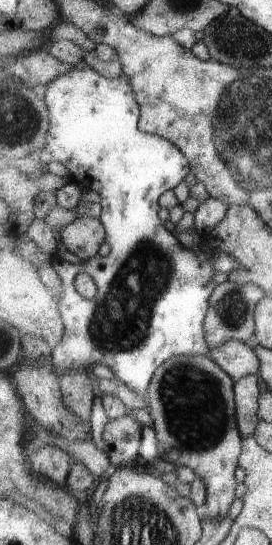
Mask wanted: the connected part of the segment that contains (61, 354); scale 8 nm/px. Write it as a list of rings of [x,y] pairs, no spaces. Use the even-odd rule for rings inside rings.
[[[83,60],[77,66],[73,67],[71,71],[66,74],[60,75],[59,78],[54,79],[53,83],[47,86],[47,92],[44,100],[47,102],[49,113],[52,117],[50,123],[48,142],[42,151],[42,158],[45,163],[49,161],[58,161],[65,165],[66,169],[73,179],[77,180],[77,184],[81,185],[83,189],[92,190],[96,189],[100,193],[100,205],[102,206],[101,215],[99,219],[103,223],[106,229],[106,241],[109,243],[111,250],[104,258],[91,258],[87,263],[73,264],[67,261],[62,261],[59,258],[55,258],[53,265],[55,271],[61,276],[63,291],[57,296],[58,308],[62,315],[65,324],[65,333],[62,342],[52,350],[52,357],[54,368],[60,376],[67,374],[72,369],[77,371],[89,371],[95,363],[107,366],[112,370],[112,373],[121,381],[123,384],[127,384],[133,391],[147,394],[150,383],[152,382],[153,376],[157,373],[158,367],[169,358],[180,356],[180,355],[202,355],[207,356],[210,353],[210,347],[208,346],[207,333],[204,328],[204,323],[208,315],[209,306],[211,303],[211,297],[213,292],[218,286],[215,283],[215,275],[219,271],[230,274],[231,272],[245,271],[240,263],[225,252],[215,252],[210,254],[209,252],[203,251],[201,247],[197,246],[186,249],[179,243],[179,239],[175,236],[174,231],[169,231],[164,225],[164,221],[161,221],[159,217],[160,208],[160,197],[167,193],[169,190],[175,189],[179,183],[186,181],[189,173],[192,172],[189,160],[185,157],[184,152],[180,150],[171,140],[161,137],[160,135],[145,133],[140,128],[140,109],[141,106],[137,101],[134,87],[127,79],[127,76],[122,73],[118,78],[108,79],[103,77],[101,73],[97,73],[93,67],[90,67]],[[79,273],[87,273],[92,277],[96,285],[96,295],[91,299],[85,299],[83,295],[77,294],[75,291],[75,277]]]

